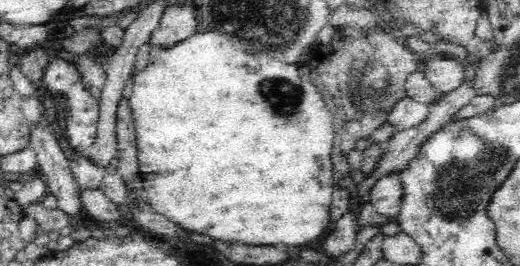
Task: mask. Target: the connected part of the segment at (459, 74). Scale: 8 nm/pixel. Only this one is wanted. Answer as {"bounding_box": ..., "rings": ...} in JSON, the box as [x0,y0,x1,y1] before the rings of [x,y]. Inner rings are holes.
{"bounding_box":[419,51,465,95],"rings":[[[426,51],[419,55],[419,70],[426,75],[426,80],[440,95],[451,92],[462,84],[465,65],[442,51]]]}

